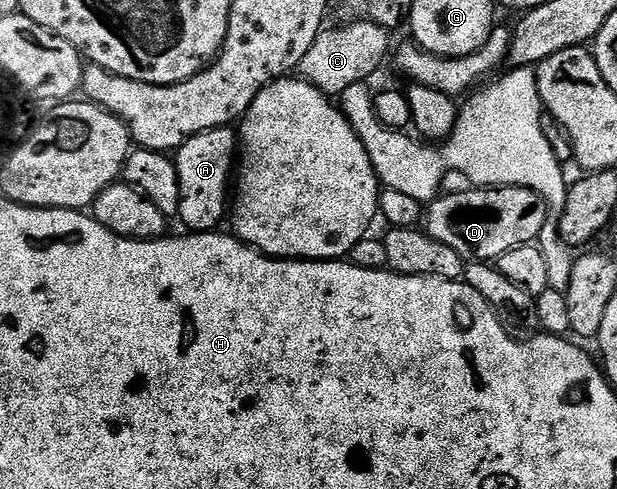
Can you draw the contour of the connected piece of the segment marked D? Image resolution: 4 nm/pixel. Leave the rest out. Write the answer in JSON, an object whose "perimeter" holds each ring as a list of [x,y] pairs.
{"perimeter":[[[519,186],[466,188],[459,194],[446,194],[434,199],[424,210],[424,232],[440,244],[448,244],[452,252],[469,264],[497,263],[504,252],[517,246],[529,246],[542,238],[542,230],[551,221],[552,211],[542,195]]]}

